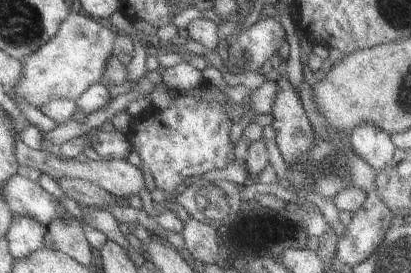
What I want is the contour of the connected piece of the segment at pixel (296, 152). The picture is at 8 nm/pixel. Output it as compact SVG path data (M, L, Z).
M280 72L279 77L275 81L277 91L269 111L272 117L270 125L281 159L287 165L295 165L313 147L313 131L297 93L285 74Z

